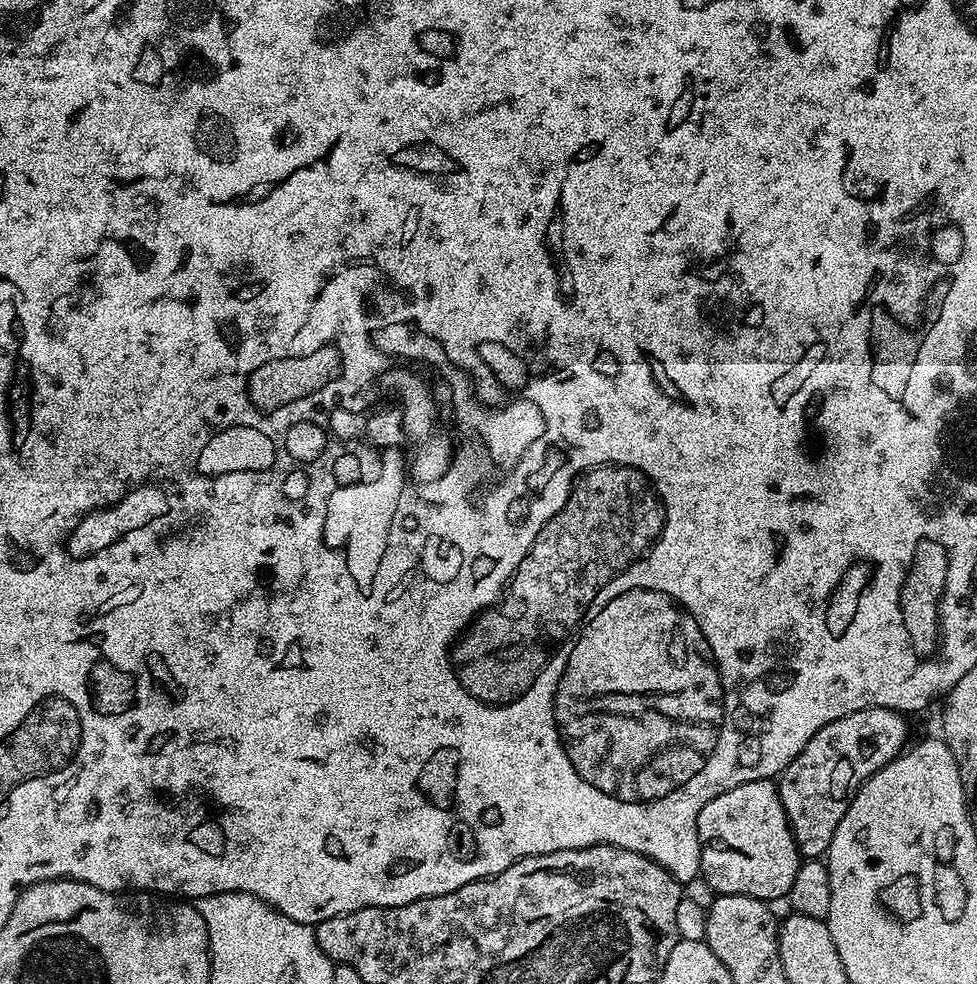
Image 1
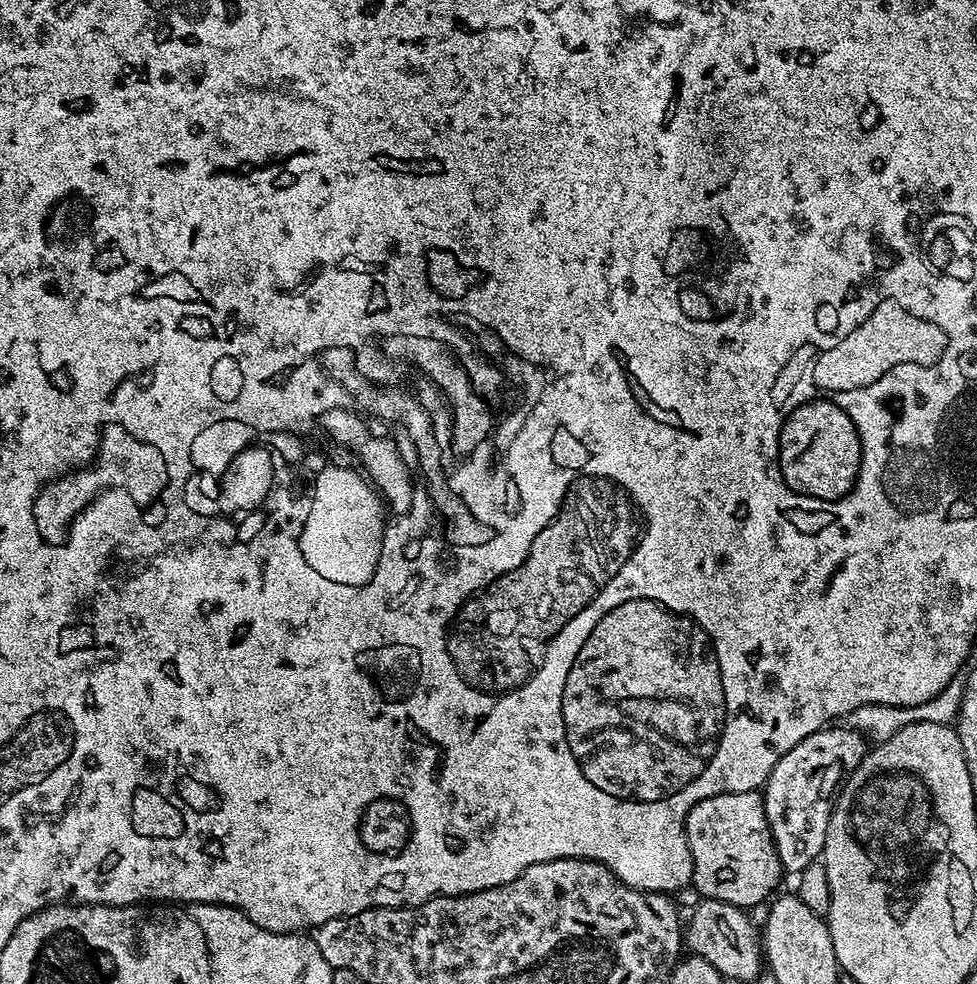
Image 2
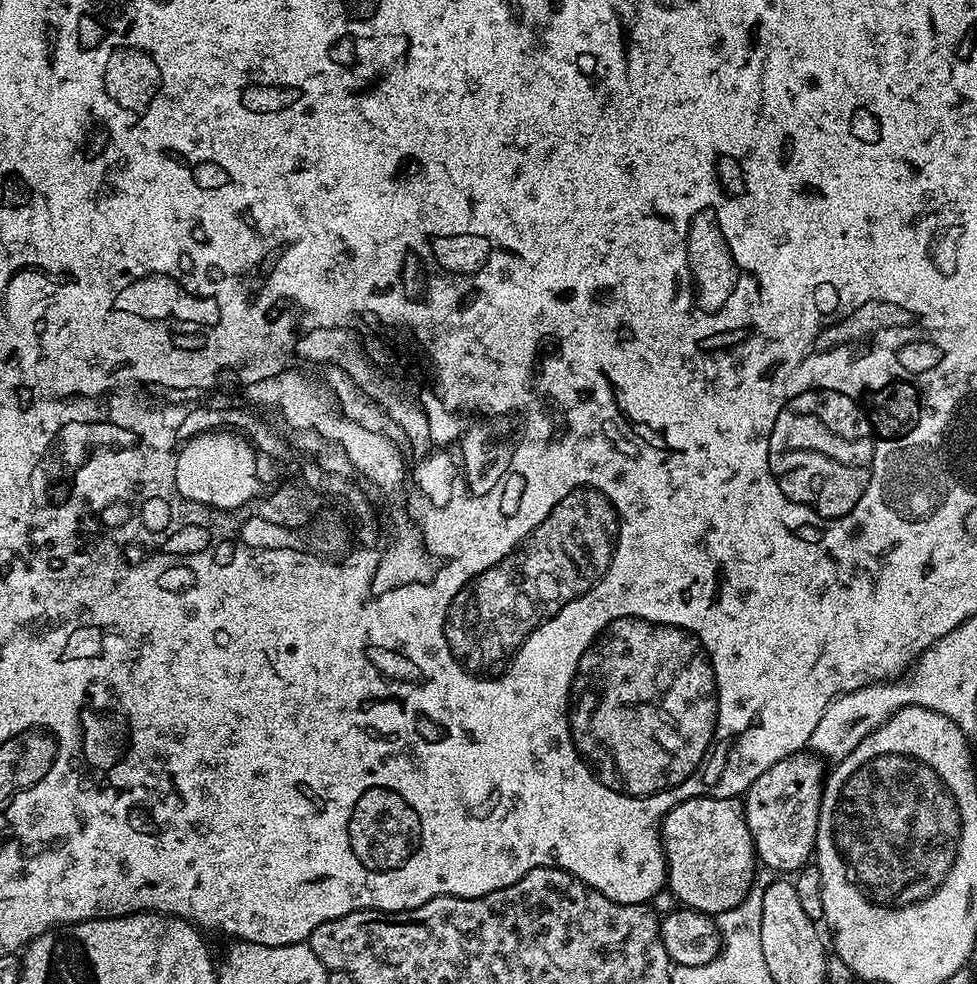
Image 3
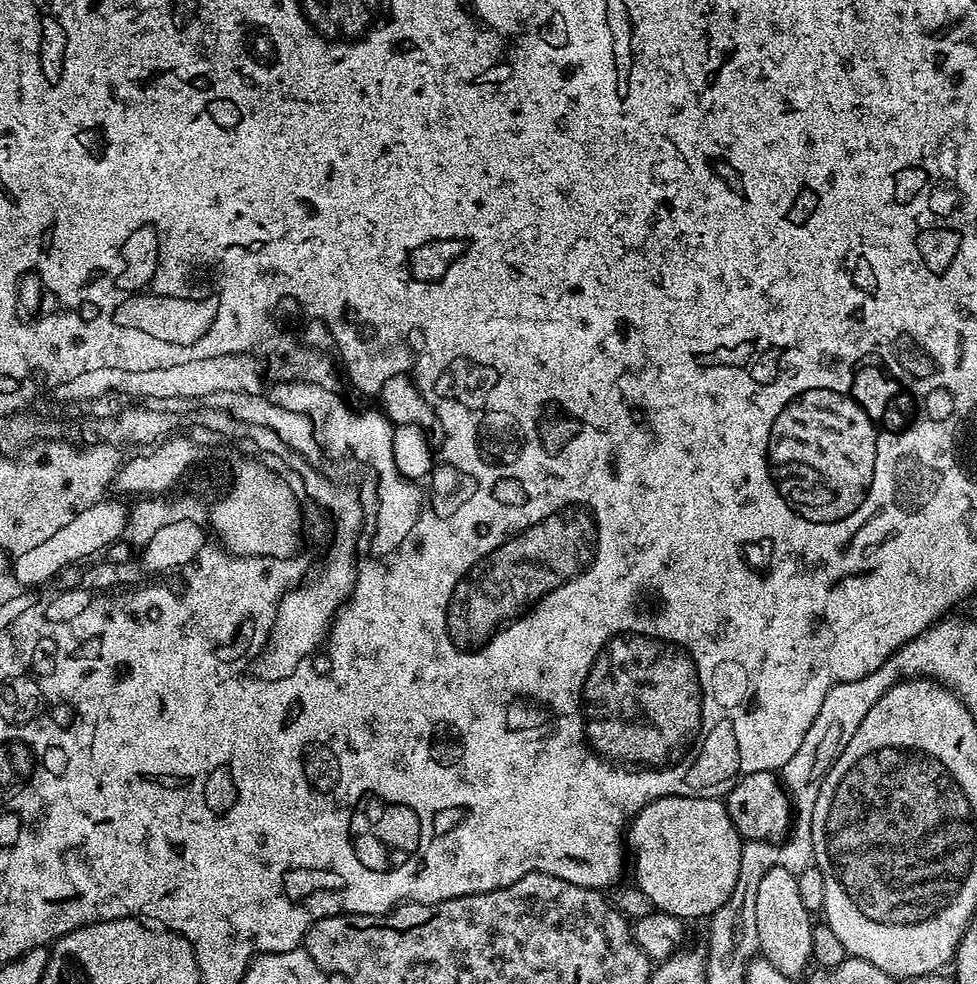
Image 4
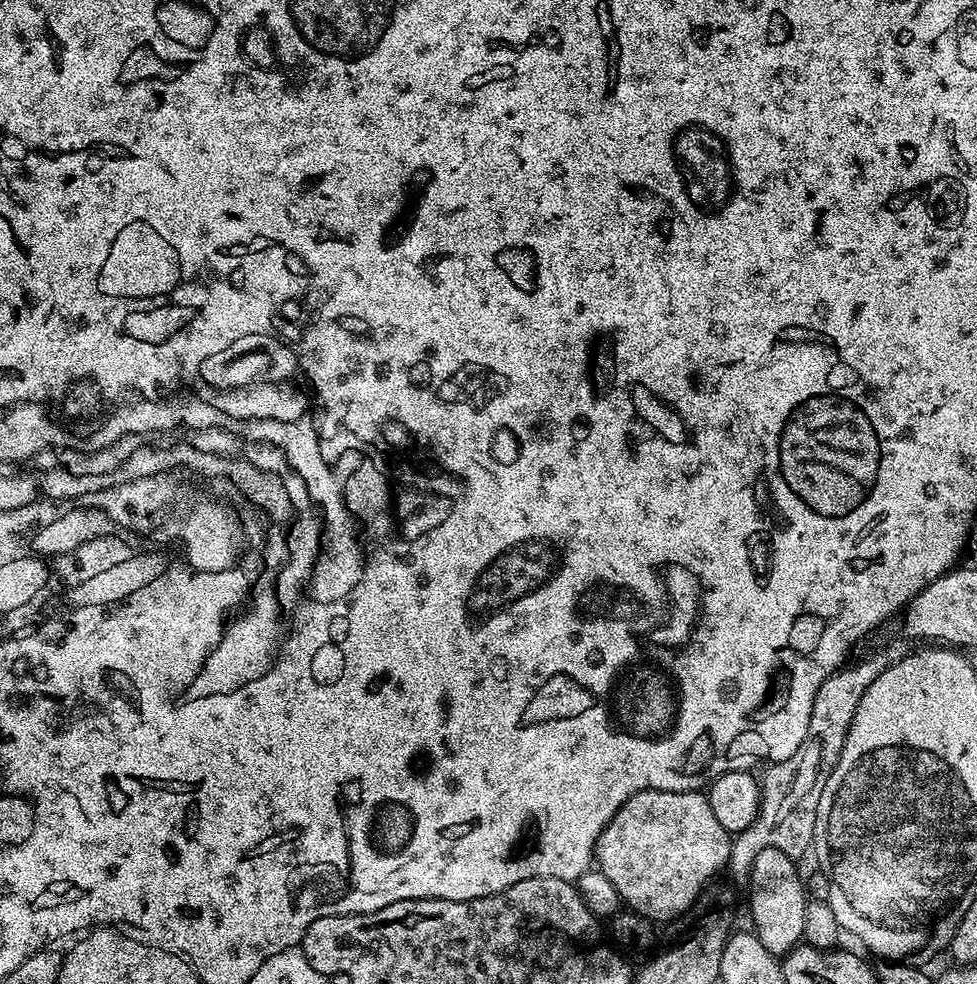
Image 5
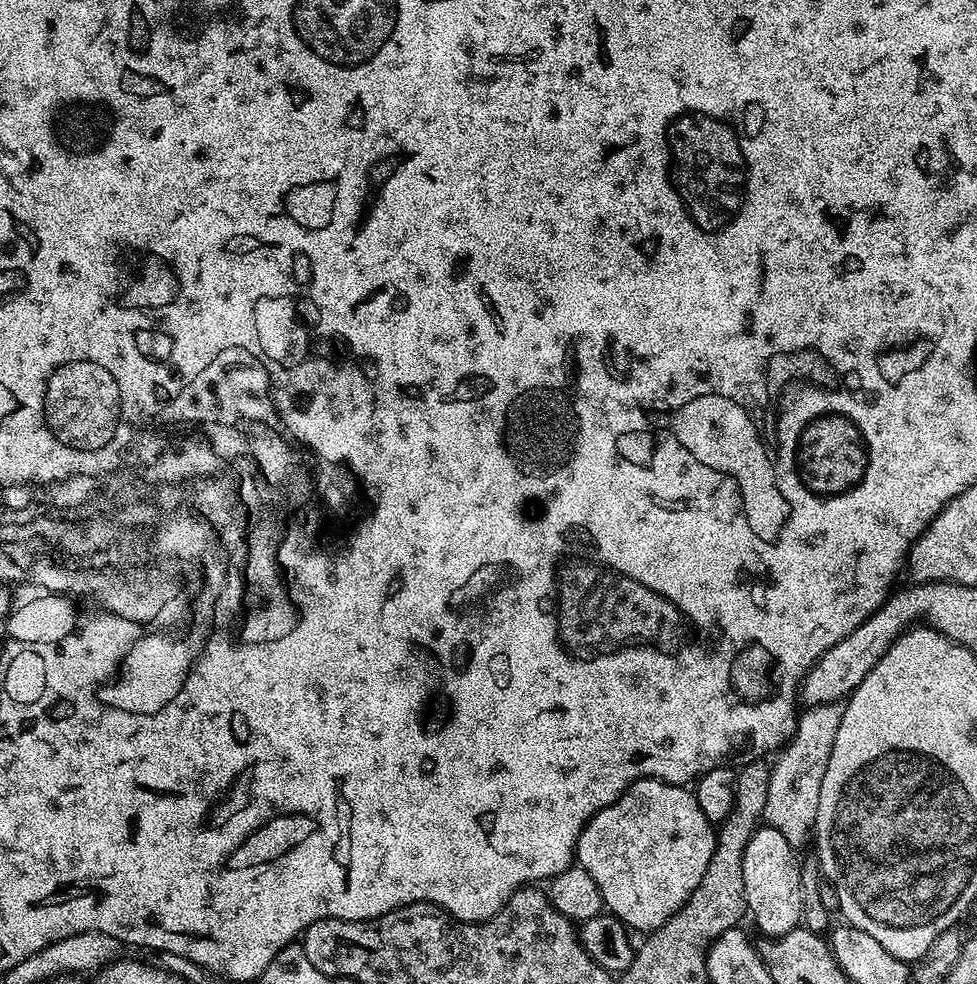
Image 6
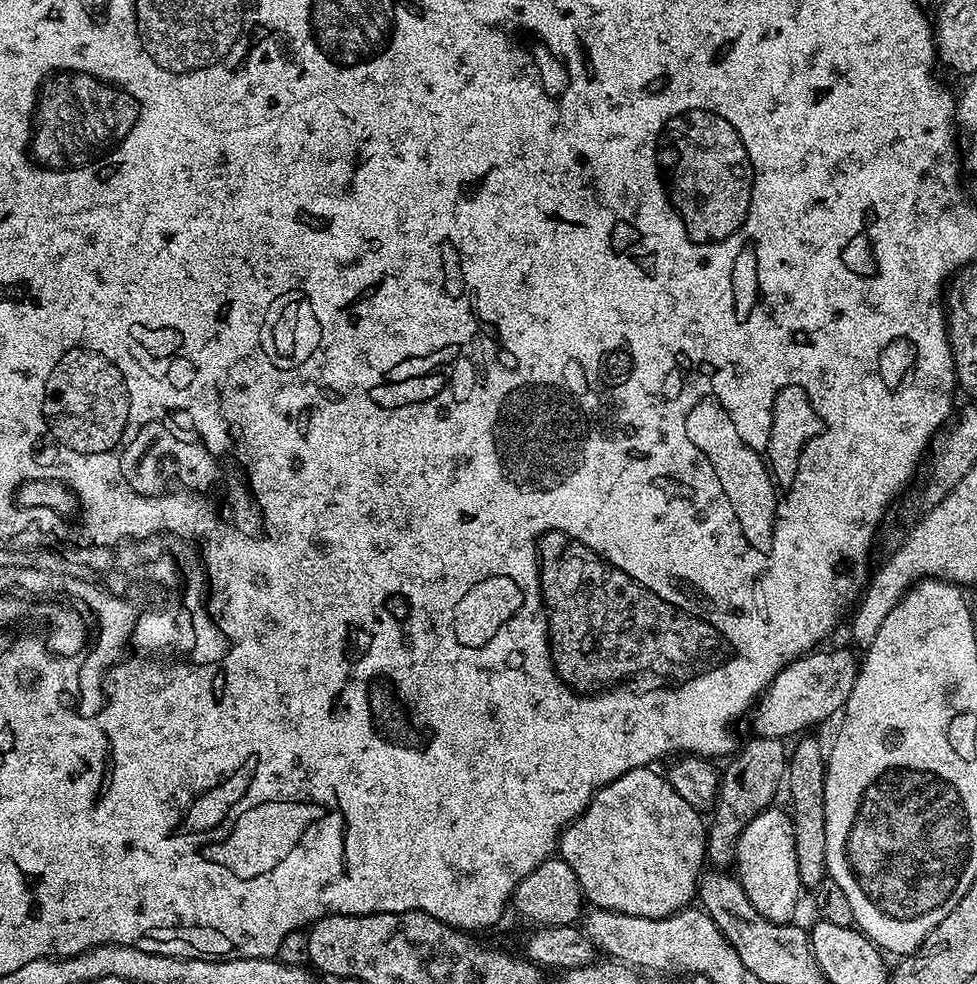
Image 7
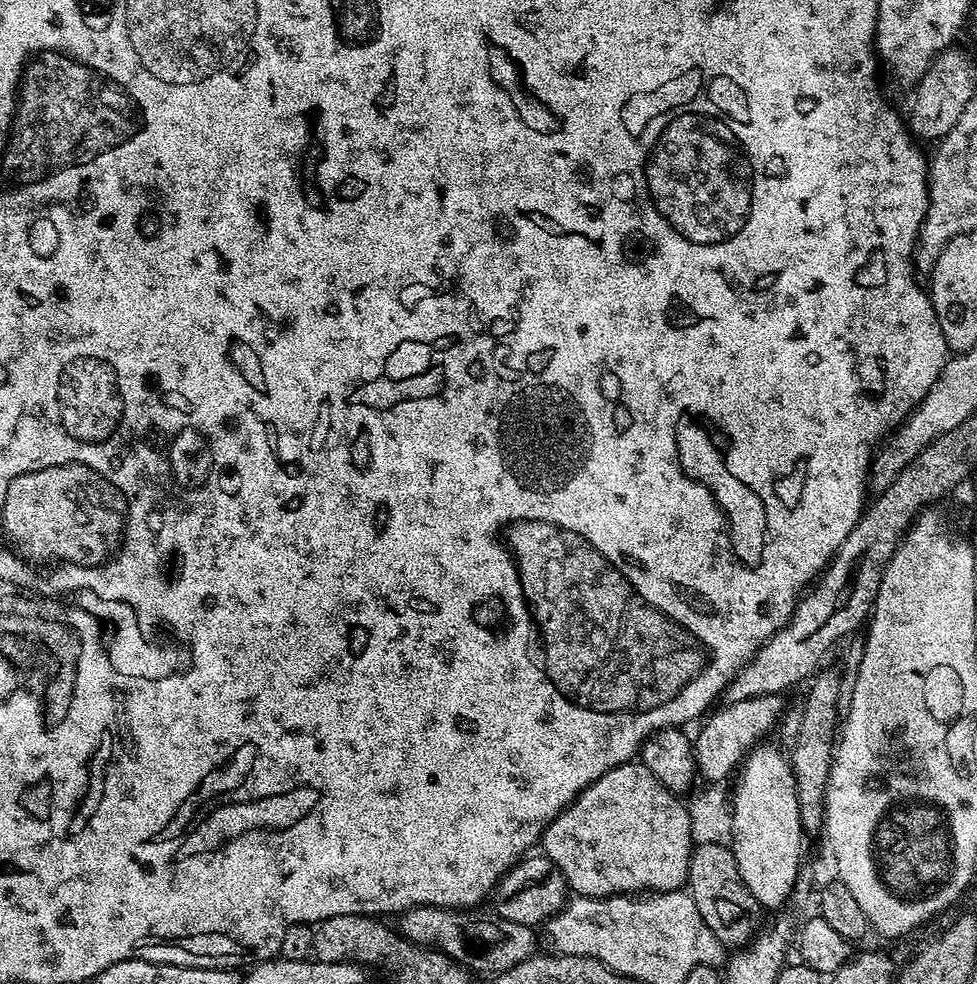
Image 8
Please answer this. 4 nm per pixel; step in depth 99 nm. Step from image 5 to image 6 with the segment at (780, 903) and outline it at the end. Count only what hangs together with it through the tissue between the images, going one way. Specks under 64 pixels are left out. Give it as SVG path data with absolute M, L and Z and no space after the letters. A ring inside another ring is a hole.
M767 826L757 827L748 845L744 851L742 858L742 882L746 882L746 909L747 915L752 916L752 920L758 927L764 931L765 937L785 936L790 934L790 930L801 927L802 917L802 894L800 893L800 865L801 857L796 857L797 849L790 843L786 842L786 838L782 838L782 834L778 834L778 830Z

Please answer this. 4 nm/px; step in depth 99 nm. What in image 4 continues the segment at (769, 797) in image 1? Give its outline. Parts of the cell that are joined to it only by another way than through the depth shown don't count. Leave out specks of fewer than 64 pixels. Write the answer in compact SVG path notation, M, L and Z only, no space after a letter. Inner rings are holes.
M663 796L650 802L638 815L632 817L626 829L626 844L630 849L631 871L632 868L636 871L635 887L643 890L646 898L650 898L653 909L677 916L682 921L691 922L691 920L698 919L699 916L711 917L712 913L718 910L718 906L722 906L726 902L726 898L730 898L730 894L734 894L734 882L738 882L738 866L742 866L742 850L745 841L738 834L738 830L728 813L728 805L723 799L710 796Z

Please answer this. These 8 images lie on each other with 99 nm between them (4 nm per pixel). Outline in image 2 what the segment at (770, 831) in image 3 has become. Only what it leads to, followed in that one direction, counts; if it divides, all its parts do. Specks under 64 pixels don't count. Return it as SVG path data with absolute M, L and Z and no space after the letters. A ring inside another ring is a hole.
M825 726L810 738L802 738L772 767L763 786L766 818L785 873L799 874L823 857L834 797L848 773L864 760L865 737L851 726L836 727L840 726Z

